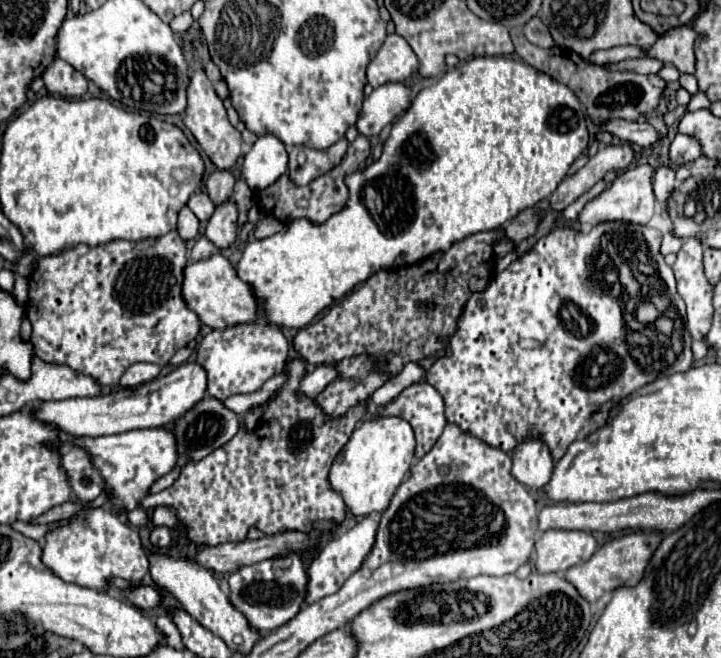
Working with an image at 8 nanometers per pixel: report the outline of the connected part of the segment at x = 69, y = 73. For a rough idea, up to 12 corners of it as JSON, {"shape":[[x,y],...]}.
{"shape":[[54,58],[42,74],[50,96],[82,98],[88,80]]}

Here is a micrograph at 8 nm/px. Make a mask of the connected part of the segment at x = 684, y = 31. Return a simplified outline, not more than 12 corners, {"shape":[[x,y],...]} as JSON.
{"shape":[[692,26],[672,28],[644,48],[648,58],[694,74]]}

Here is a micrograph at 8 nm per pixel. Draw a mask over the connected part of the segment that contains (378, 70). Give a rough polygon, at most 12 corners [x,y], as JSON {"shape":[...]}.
{"shape":[[390,34],[368,64],[378,88],[406,82],[418,70],[410,44]]}

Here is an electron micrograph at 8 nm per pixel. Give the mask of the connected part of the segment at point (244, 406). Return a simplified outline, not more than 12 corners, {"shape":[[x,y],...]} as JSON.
{"shape":[[278,374],[252,394],[230,396],[224,406],[242,416],[250,406],[266,402],[282,384],[286,374]]}

